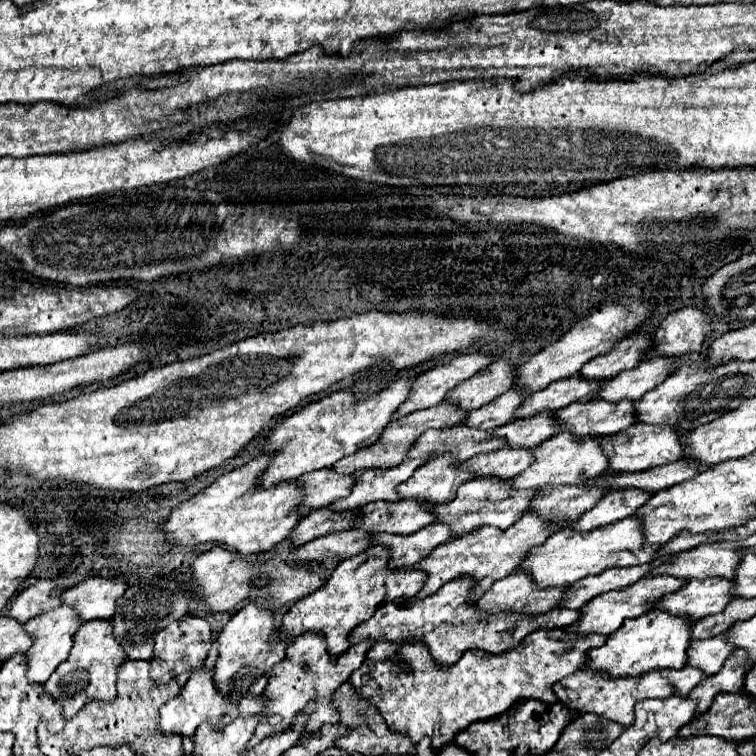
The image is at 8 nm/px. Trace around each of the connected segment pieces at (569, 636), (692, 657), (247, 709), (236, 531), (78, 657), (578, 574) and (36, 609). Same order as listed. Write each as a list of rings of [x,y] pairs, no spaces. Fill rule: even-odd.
[[[562,628],[536,630],[514,650],[500,654],[466,650],[452,666],[436,664],[428,646],[420,640],[400,644],[378,640],[368,650],[364,664],[350,676],[350,682],[360,696],[378,708],[390,728],[394,724],[396,732],[404,732],[414,742],[424,736],[434,736],[434,724],[442,722],[438,738],[432,738],[432,748],[436,750],[452,742],[454,736],[472,722],[504,714],[518,700],[556,702],[552,686],[588,662],[586,652],[566,652],[574,636],[576,634]],[[552,636],[558,636],[558,640]]]
[[[726,634],[708,638],[708,640],[692,640],[688,648],[688,664],[700,668],[704,674],[716,674],[728,656],[734,652],[734,644],[730,644]]]
[[[242,698],[240,700],[240,708],[238,708],[238,712],[240,712],[240,716],[252,716],[252,714],[256,714],[256,712],[260,712],[262,710],[262,700],[260,698]]]
[[[262,452],[248,464],[216,478],[194,498],[178,504],[164,524],[166,540],[182,548],[192,548],[202,542],[218,542],[226,544],[228,550],[254,554],[266,552],[288,538],[302,518],[300,496],[304,496],[304,488],[296,482],[280,482],[272,488],[260,486],[260,476],[272,462],[274,454],[276,452]]]
[[[90,620],[84,622],[82,628],[74,636],[74,646],[70,650],[68,660],[64,660],[56,672],[44,682],[44,688],[64,706],[64,716],[70,720],[86,702],[98,700],[114,700],[116,698],[116,672],[118,666],[126,660],[124,648],[114,638],[112,620]]]
[[[630,516],[588,532],[576,532],[566,528],[552,534],[542,546],[532,548],[520,568],[528,572],[540,588],[548,588],[548,586],[570,586],[586,576],[596,576],[612,566],[634,566],[654,562],[662,546],[646,544],[646,536],[642,530],[644,530],[642,520],[638,516]]]
[[[40,578],[36,584],[16,596],[14,604],[8,610],[8,616],[20,622],[28,622],[40,612],[58,606],[62,602],[62,592],[64,588],[58,584],[56,578]]]

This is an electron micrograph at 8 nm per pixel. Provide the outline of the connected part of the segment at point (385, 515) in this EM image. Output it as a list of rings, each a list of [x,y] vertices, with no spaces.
[[[420,500],[376,502],[376,504],[366,504],[364,508],[360,508],[360,512],[362,512],[362,520],[356,524],[356,528],[364,528],[370,534],[388,532],[388,534],[404,534],[406,536],[406,534],[412,534],[412,532],[436,522],[436,516],[432,516],[432,504],[428,504],[428,502],[420,504]]]

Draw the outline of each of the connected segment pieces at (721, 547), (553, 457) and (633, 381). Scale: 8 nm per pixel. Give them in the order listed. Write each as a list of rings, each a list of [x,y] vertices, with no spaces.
[[[700,544],[698,548],[692,548],[688,552],[678,554],[678,558],[670,564],[660,564],[656,570],[652,570],[652,576],[658,574],[670,574],[674,578],[686,578],[686,580],[704,580],[708,576],[720,576],[720,578],[732,578],[736,568],[740,566],[740,560],[744,558],[746,548],[742,544]]]
[[[560,430],[552,440],[546,440],[536,450],[536,462],[522,474],[514,476],[514,484],[518,488],[544,488],[548,484],[586,484],[596,476],[608,470],[608,458],[600,452],[600,438],[596,436],[572,436],[568,430]]]
[[[652,356],[642,360],[636,368],[620,372],[616,378],[606,380],[600,390],[600,398],[618,402],[618,400],[640,400],[646,392],[662,384],[672,372],[680,356]]]

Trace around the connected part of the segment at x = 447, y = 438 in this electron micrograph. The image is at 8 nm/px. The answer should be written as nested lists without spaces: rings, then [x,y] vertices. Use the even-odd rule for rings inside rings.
[[[458,424],[452,428],[440,428],[440,430],[428,430],[424,432],[412,450],[408,452],[408,458],[428,458],[432,452],[452,452],[460,462],[472,458],[480,452],[492,452],[498,448],[504,448],[506,440],[492,436],[484,430],[470,428],[466,424]]]

